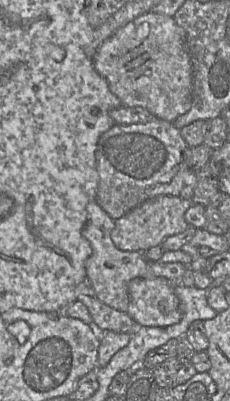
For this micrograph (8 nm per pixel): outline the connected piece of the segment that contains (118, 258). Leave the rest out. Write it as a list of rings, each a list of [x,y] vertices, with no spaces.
[[[96,199],[87,205],[87,220],[82,234],[89,241],[92,253],[85,263],[87,281],[96,292],[97,297],[108,306],[126,312],[130,303],[128,285],[131,280],[139,277],[162,277],[173,284],[181,281],[187,266],[180,262],[162,263],[149,262],[144,257],[144,252],[123,251],[118,249],[111,238],[115,227],[113,220],[97,203]]]

